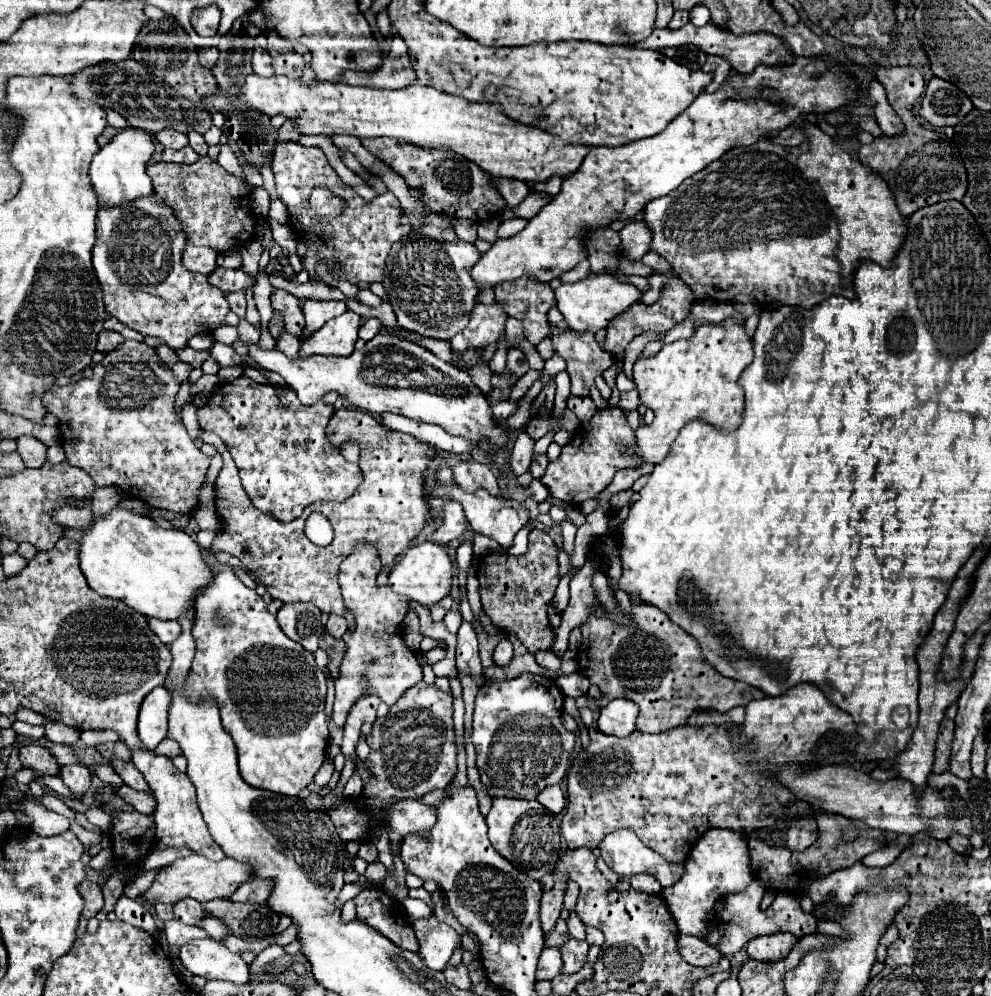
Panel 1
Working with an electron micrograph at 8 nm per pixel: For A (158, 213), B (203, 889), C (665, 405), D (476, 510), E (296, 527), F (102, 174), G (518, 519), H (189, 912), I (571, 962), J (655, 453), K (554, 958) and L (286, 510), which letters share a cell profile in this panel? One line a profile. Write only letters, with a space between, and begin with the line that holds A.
A
B
C J
D G
E
F
H
I
K
L

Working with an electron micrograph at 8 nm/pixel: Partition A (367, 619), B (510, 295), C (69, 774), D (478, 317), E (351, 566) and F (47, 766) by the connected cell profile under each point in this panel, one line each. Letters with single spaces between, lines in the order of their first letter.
A E
B
C
D
F

